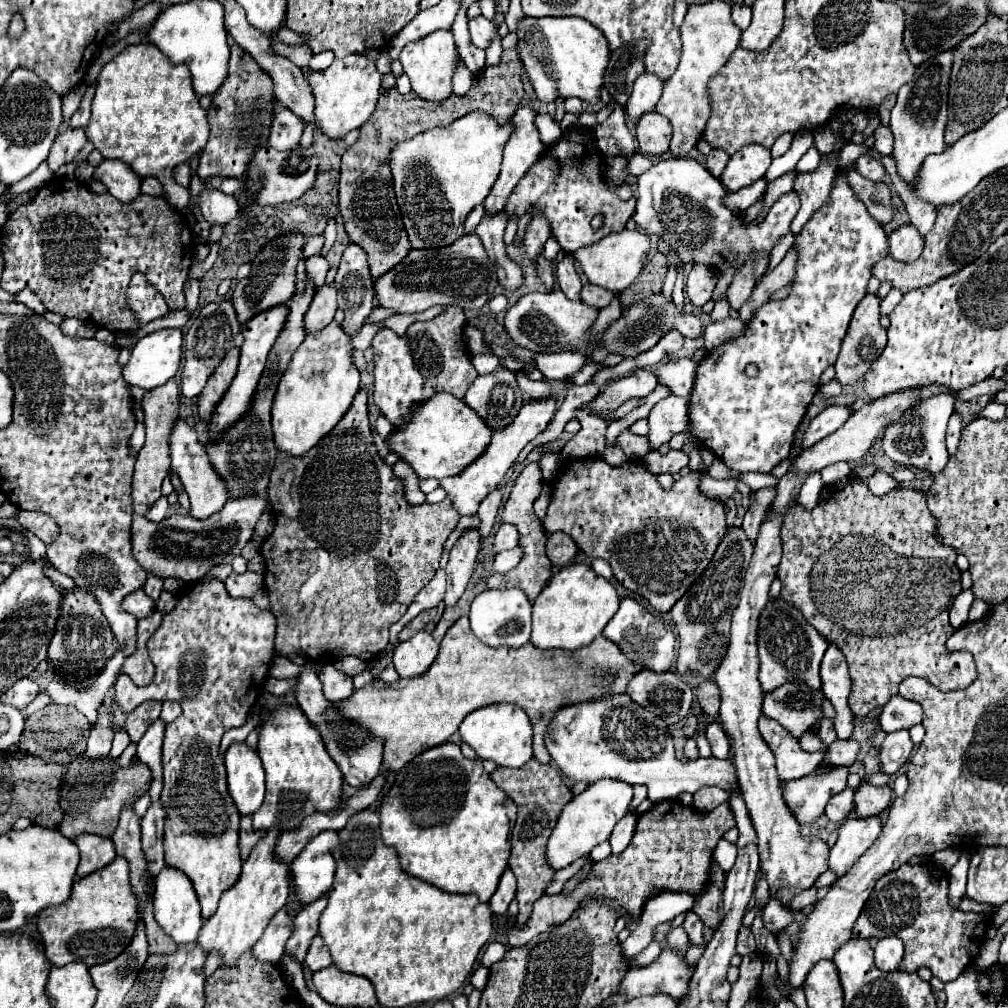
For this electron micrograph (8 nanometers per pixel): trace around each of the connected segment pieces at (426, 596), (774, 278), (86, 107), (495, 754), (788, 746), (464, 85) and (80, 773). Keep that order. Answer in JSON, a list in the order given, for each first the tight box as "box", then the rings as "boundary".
[{"box":[391,569,447,645],"boundary":[[[439,569],[439,571],[435,573],[435,577],[417,593],[417,597],[415,597],[413,603],[409,605],[407,613],[403,615],[403,619],[397,621],[397,623],[391,627],[391,643],[395,643],[395,645],[399,643],[399,641],[397,641],[399,631],[401,631],[417,613],[421,613],[421,611],[425,611],[425,609],[433,609],[433,607],[437,607],[437,605],[443,601],[445,581],[447,581],[447,575],[445,575],[443,569]]]},{"box":[739,247,797,323],"boundary":[[[791,247],[791,249],[787,251],[785,259],[783,259],[767,277],[763,277],[761,283],[753,289],[749,301],[739,309],[739,317],[741,317],[743,323],[749,323],[749,321],[753,319],[753,315],[757,313],[757,309],[759,309],[763,303],[767,303],[769,297],[771,297],[775,291],[783,289],[785,285],[789,285],[789,283],[793,281],[795,269],[797,269],[797,253],[795,253],[795,251],[797,251],[797,249]]]},{"box":[69,87,95,129],"boundary":[[[89,87],[87,93],[83,95],[83,101],[81,101],[79,109],[69,119],[69,127],[81,127],[81,129],[87,127],[87,123],[89,123],[89,111],[91,111],[91,99],[93,99],[93,89],[95,87]]]},{"box":[459,703,533,767],"boundary":[[[499,703],[499,705],[487,705],[483,709],[469,713],[459,725],[459,735],[461,735],[461,741],[465,741],[471,749],[475,749],[479,759],[493,761],[499,767],[521,767],[533,755],[533,749],[531,749],[533,729],[531,729],[529,717],[517,705]]]},{"box":[759,717,823,781],"boundary":[[[761,717],[759,731],[775,755],[775,767],[781,781],[797,779],[815,771],[823,759],[823,751],[807,753],[801,749],[799,741],[789,735],[777,721]]]},{"box":[453,57,473,95],"boundary":[[[459,57],[459,65],[455,67],[455,73],[453,73],[453,93],[455,95],[467,93],[471,87],[471,79],[473,79],[473,73],[465,67],[463,59]]]},{"box":[59,755,153,839],"boundary":[[[75,755],[65,769],[67,773],[59,789],[59,807],[63,809],[63,821],[59,825],[59,831],[69,839],[75,839],[81,833],[111,837],[119,823],[123,807],[133,805],[141,795],[145,795],[153,781],[149,765],[139,759],[133,759],[129,767],[121,767],[119,759],[113,757],[85,759],[83,755]]]}]

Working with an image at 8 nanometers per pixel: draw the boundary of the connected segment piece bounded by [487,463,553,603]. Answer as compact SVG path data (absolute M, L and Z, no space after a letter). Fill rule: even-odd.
M531 463L515 479L515 483L511 487L511 493L509 493L509 499L507 499L507 503L503 507L503 513L501 513L501 521L503 523L511 523L511 525L517 527L517 531L519 531L519 547L523 551L523 557L521 557L519 565L513 567L511 571L499 573L499 575L491 575L487 579L487 589L511 589L511 587L517 587L517 589L521 589L527 595L527 599L531 603L535 601L535 597L541 593L541 589L549 583L549 579L553 575L553 565L551 565L551 561L545 555L547 535L543 531L543 525L541 525L539 517L533 513L533 501L539 497L539 491L541 491L539 465Z

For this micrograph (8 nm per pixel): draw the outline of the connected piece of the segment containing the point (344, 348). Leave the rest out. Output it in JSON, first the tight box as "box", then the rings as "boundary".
{"box":[273,321,359,457],"boundary":[[[335,321],[315,335],[307,335],[283,373],[273,399],[273,435],[281,453],[303,457],[343,419],[359,391],[359,371],[351,363],[349,335]]]}

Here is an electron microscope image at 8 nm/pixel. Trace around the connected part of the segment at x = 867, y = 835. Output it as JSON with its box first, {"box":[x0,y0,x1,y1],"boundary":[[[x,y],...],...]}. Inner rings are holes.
{"box":[829,819,881,877],"boundary":[[[847,819],[837,829],[837,843],[829,851],[829,869],[843,877],[857,859],[875,843],[881,833],[881,821],[875,819]]]}

